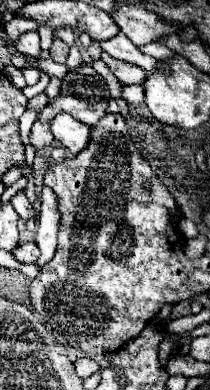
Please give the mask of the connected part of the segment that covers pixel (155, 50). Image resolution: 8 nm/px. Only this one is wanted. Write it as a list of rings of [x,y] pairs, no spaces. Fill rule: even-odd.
[[[158,40],[158,42],[152,42],[152,44],[148,44],[148,46],[140,46],[140,50],[142,50],[144,54],[150,54],[150,56],[158,58],[158,60],[164,60],[164,58],[172,58],[172,56],[174,56],[174,54],[170,52],[170,48],[164,46],[160,40]]]

